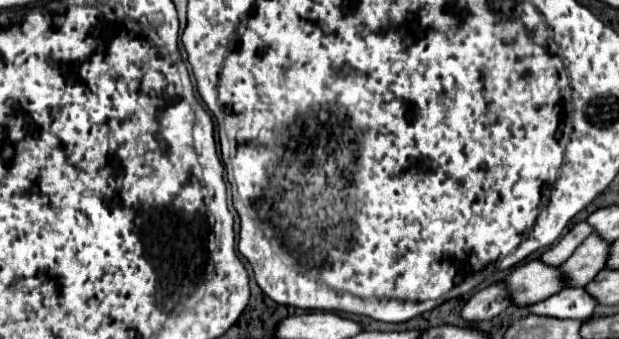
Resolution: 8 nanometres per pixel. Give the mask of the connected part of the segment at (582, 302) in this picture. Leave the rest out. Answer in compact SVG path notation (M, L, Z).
M570 287L562 289L562 293L556 293L554 297L548 297L546 301L540 301L538 305L532 305L530 311L562 319L586 319L594 313L594 307L596 299L586 289Z

